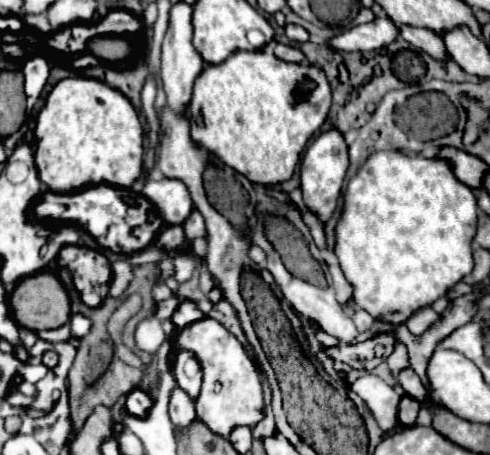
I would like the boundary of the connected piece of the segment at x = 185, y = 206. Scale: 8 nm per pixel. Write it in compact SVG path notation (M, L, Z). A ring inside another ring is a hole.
M177 179L149 181L141 193L149 199L151 205L157 207L165 225L183 225L183 221L193 211L189 191Z

